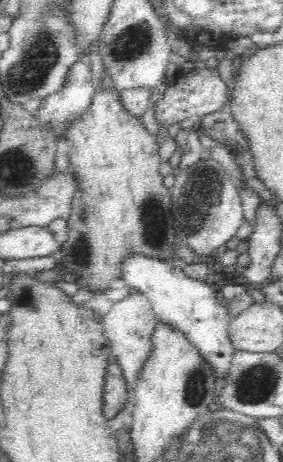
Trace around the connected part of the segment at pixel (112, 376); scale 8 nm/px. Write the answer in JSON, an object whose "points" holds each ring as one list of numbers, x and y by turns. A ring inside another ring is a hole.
{"points":[[117,363,107,364,107,375,103,390,103,413,111,421,121,410,125,409,128,400,127,380,122,367]]}

